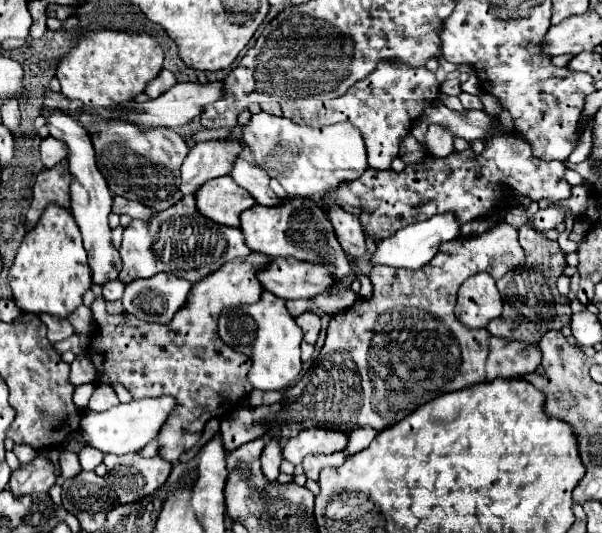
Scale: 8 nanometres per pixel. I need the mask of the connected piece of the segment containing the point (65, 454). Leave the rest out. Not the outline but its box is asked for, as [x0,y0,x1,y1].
[60,447,82,479]

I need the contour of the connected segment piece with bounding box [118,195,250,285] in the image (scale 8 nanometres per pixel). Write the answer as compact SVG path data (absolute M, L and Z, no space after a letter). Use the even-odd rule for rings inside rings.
M188 195L182 197L174 207L158 213L156 219L152 219L150 223L132 221L124 229L122 247L120 247L122 271L118 279L128 285L134 279L146 279L164 271L188 279L190 283L196 283L206 275L218 271L228 261L246 255L250 255L250 249L246 247L242 231L236 227L218 225L216 233L212 233L212 243L208 243L208 249L204 247L204 217L194 207L194 195Z

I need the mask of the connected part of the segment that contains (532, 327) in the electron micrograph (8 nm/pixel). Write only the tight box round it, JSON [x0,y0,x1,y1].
[488,225,570,345]

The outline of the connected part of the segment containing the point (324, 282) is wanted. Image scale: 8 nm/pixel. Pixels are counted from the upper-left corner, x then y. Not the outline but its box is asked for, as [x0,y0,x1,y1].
[256,257,338,299]

